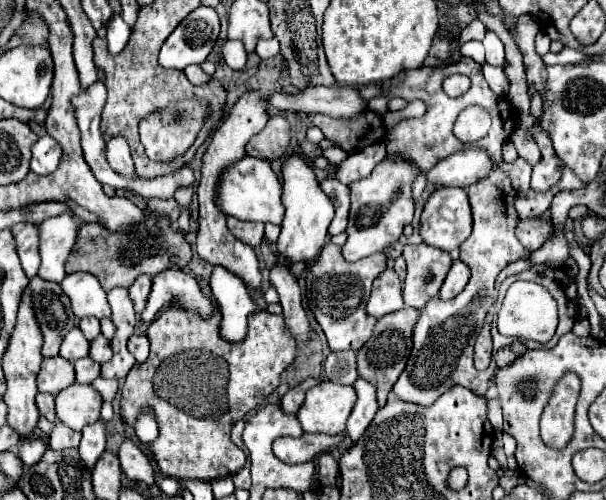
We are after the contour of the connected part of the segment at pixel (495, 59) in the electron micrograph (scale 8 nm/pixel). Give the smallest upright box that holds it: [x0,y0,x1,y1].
[482,31,505,66]

